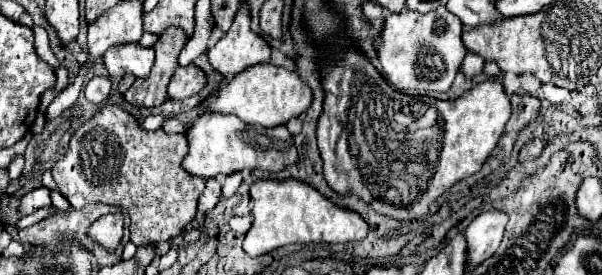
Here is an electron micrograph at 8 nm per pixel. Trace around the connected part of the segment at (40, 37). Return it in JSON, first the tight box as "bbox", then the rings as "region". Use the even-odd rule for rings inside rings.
{"bbox":[32,26,60,72],"region":[[[34,26],[32,30],[34,30],[34,50],[36,50],[36,54],[38,54],[38,56],[40,56],[40,58],[42,58],[42,60],[56,72],[58,66],[60,66],[60,62],[56,60],[56,56],[54,56],[52,50],[50,50],[46,30],[40,28],[40,26]]]}

